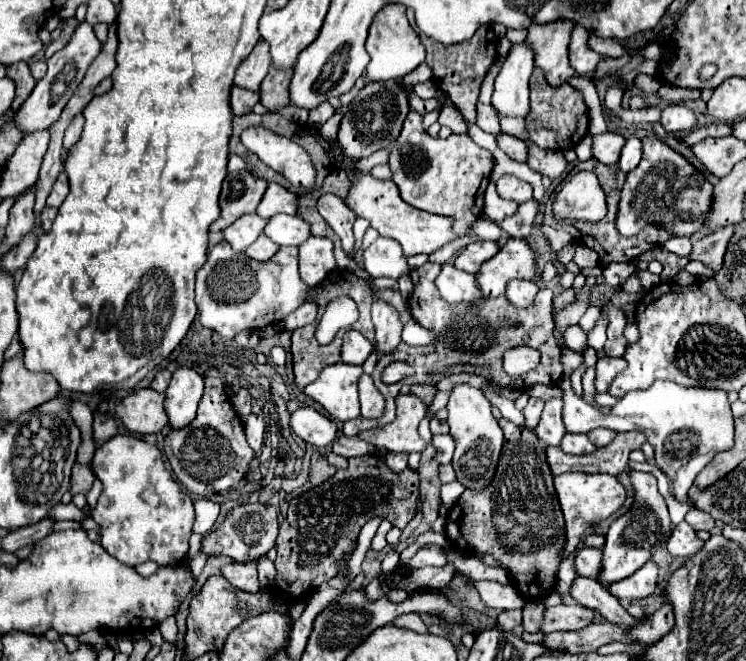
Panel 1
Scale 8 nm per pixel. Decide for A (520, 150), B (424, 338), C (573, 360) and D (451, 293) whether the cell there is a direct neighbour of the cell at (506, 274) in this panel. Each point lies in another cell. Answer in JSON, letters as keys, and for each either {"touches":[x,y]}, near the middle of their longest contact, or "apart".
{"A":"apart","B":"apart","C":"apart","D":{"touches":[477,286]}}

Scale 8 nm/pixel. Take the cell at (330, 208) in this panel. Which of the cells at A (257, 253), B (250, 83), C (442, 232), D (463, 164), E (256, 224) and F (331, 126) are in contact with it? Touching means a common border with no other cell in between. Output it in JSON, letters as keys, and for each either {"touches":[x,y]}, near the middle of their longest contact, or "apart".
{"A":"apart","B":"apart","C":{"touches":[349,208]},"D":"apart","E":"apart","F":"apart"}

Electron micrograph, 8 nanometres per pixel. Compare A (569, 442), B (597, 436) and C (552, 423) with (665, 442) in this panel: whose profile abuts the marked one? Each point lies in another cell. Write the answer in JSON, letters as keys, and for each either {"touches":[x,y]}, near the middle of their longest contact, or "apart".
{"A":{"touches":[576,434]},"B":{"touches":[601,427]},"C":{"touches":[561,416]}}

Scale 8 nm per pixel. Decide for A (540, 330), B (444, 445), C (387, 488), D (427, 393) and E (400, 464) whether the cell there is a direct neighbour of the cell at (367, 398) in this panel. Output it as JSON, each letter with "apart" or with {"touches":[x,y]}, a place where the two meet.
{"A":{"touches":[381,393]},"B":"apart","C":"apart","D":"apart","E":"apart"}

